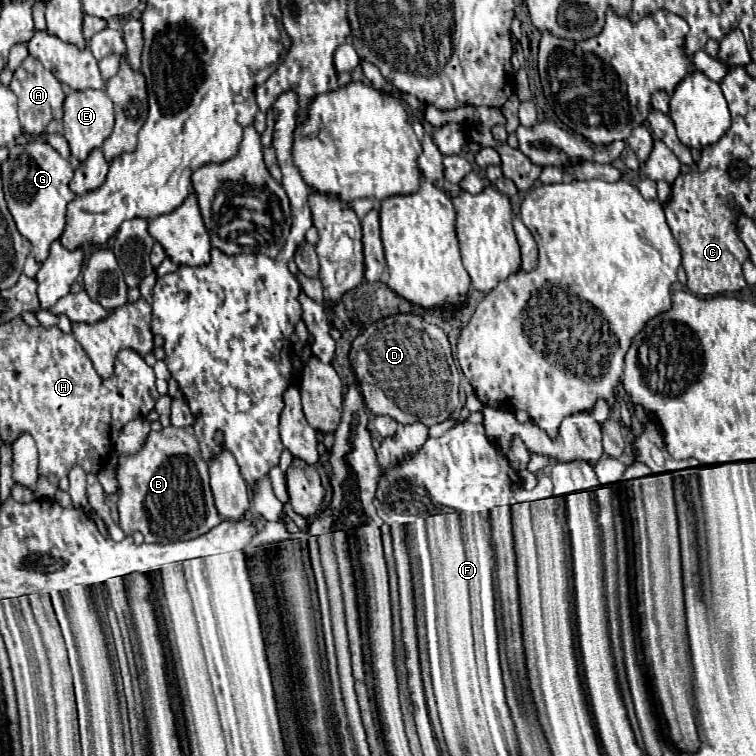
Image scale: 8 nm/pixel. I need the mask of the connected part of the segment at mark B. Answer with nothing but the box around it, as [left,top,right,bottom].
[116,426,222,544]

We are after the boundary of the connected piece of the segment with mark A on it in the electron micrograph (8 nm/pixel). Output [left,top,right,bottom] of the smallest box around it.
[10,56,64,136]

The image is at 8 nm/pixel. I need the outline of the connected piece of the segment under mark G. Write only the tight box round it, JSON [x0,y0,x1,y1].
[2,142,76,262]

